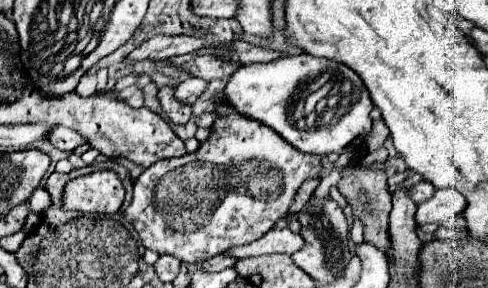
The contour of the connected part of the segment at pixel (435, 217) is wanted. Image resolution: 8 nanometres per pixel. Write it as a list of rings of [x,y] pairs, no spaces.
[[[453,188],[435,190],[435,194],[427,202],[417,206],[417,224],[447,222],[447,220],[463,214],[465,206],[467,206],[467,200],[457,190],[453,190]]]

